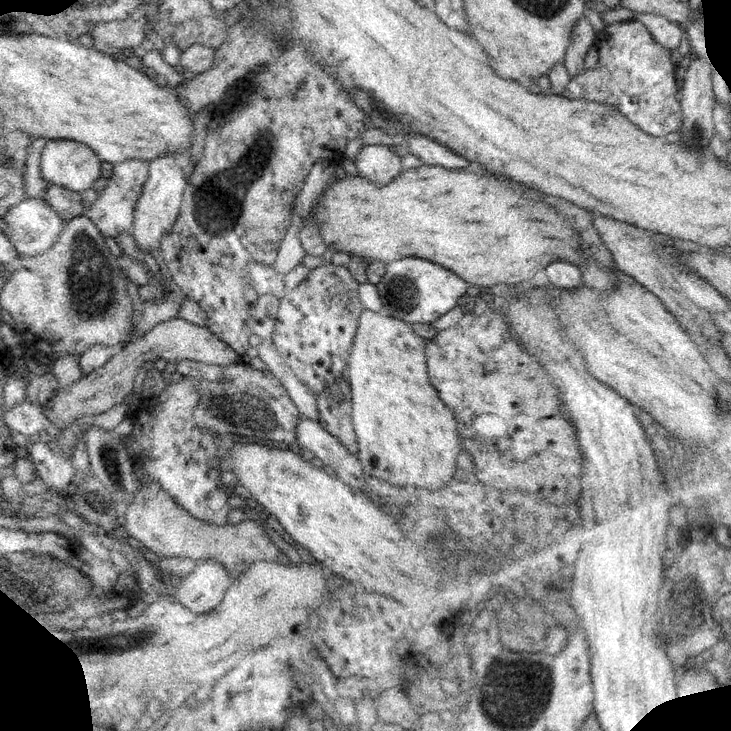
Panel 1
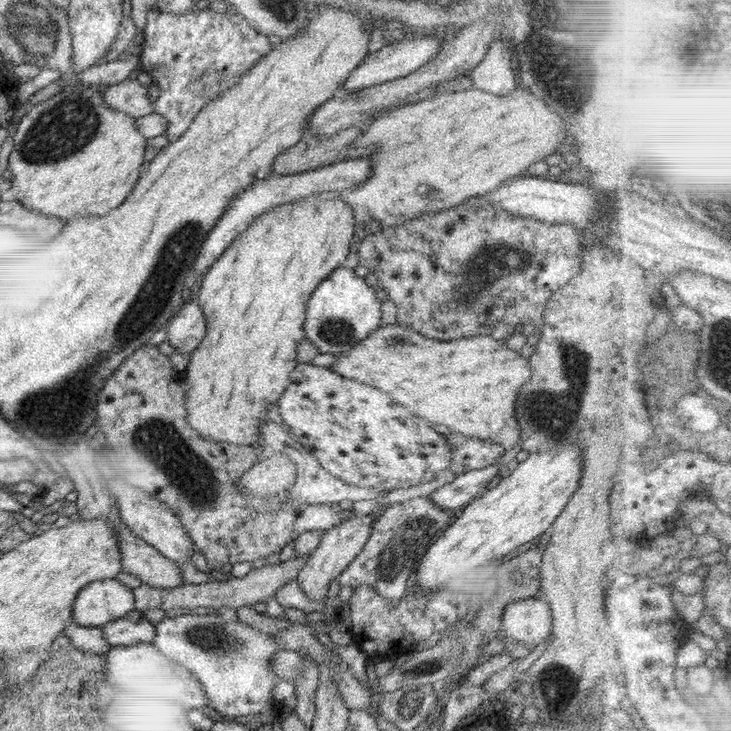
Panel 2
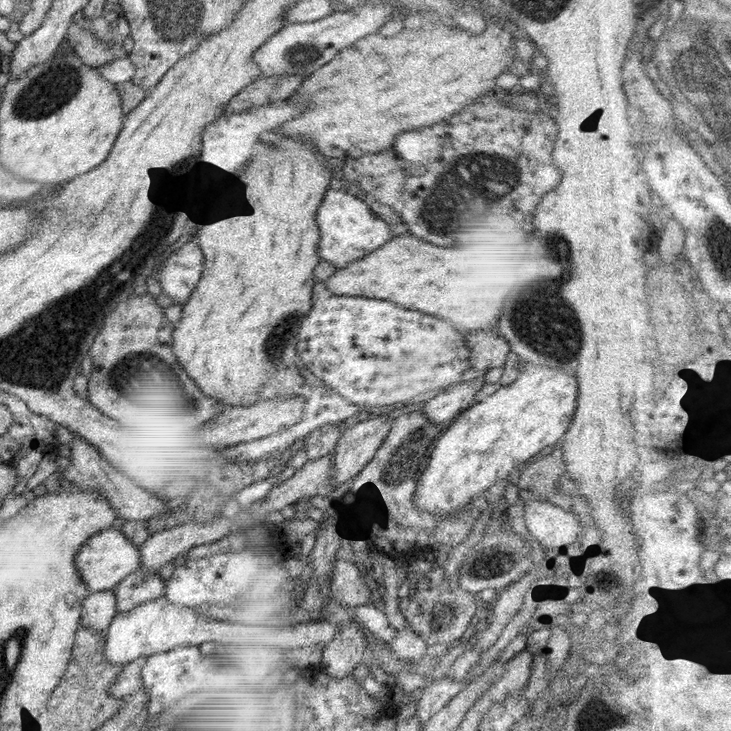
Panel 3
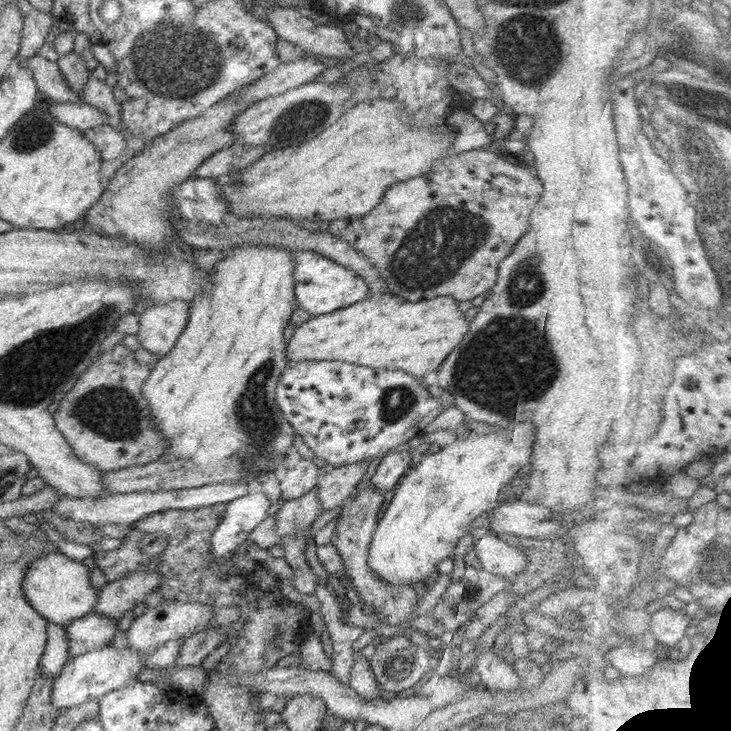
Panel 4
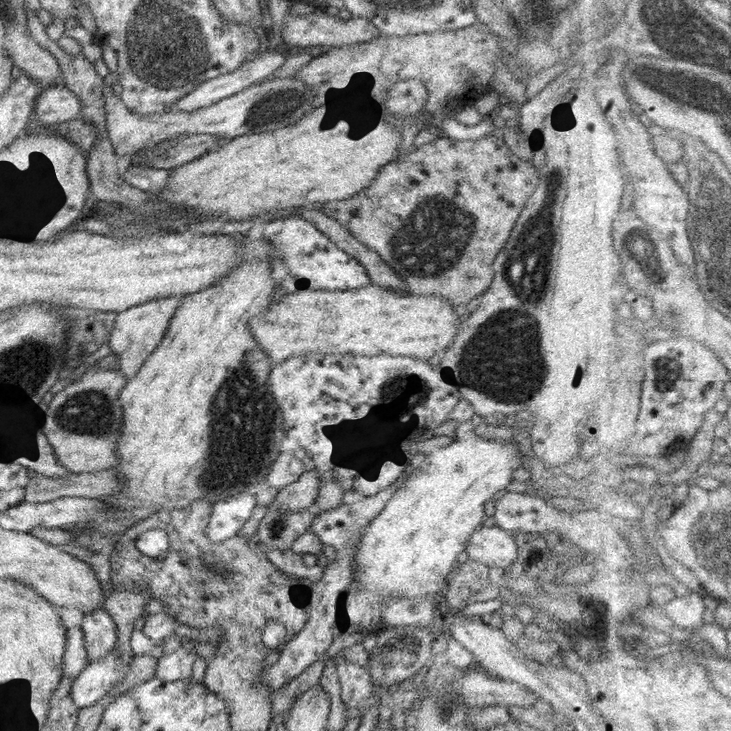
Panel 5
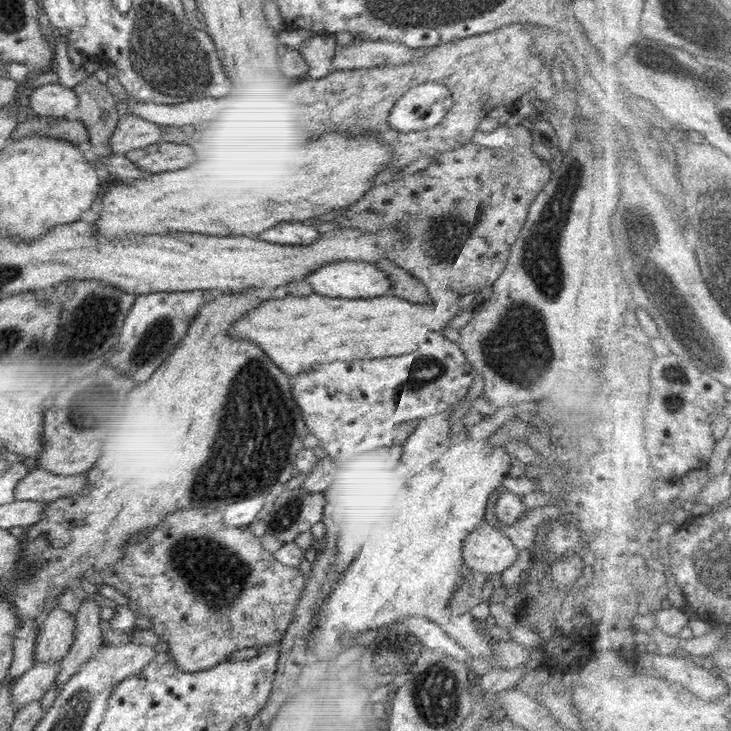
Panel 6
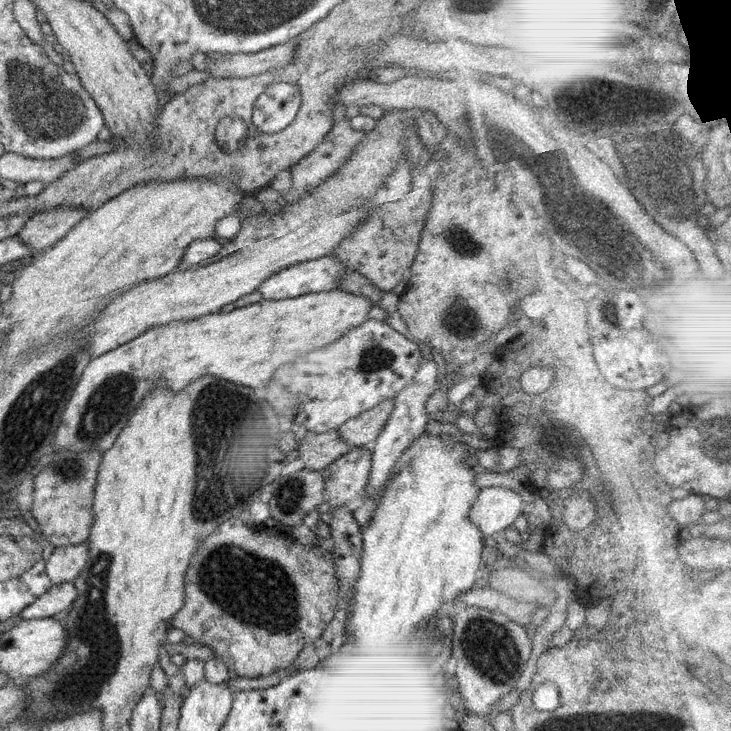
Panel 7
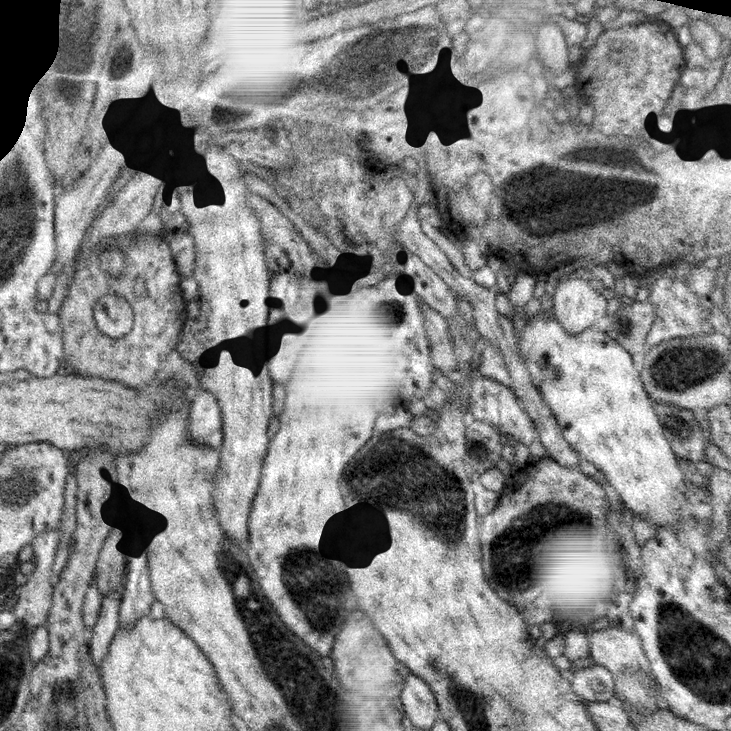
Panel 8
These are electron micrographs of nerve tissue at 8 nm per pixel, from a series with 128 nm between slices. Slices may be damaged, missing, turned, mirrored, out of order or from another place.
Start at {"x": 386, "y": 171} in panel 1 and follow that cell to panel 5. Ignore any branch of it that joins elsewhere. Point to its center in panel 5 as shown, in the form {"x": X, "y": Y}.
{"x": 138, "y": 331}

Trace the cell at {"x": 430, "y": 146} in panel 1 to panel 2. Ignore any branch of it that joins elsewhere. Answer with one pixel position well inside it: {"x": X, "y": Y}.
{"x": 264, "y": 195}

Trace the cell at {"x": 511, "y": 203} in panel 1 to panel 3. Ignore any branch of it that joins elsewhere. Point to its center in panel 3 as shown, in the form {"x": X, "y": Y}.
{"x": 236, "y": 338}

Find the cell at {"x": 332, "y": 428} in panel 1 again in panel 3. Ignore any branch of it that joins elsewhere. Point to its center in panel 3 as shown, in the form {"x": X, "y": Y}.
{"x": 489, "y": 351}

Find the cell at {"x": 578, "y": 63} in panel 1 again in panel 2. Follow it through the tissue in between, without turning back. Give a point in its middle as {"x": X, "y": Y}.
{"x": 128, "y": 95}

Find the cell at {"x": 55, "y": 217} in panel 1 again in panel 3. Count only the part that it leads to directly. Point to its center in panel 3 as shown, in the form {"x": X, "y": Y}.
{"x": 156, "y": 627}

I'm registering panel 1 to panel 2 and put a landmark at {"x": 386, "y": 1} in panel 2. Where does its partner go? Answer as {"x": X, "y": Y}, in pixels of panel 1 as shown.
{"x": 727, "y": 234}

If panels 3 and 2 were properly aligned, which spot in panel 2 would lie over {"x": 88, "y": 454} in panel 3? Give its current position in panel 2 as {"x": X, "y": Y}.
{"x": 95, "y": 507}

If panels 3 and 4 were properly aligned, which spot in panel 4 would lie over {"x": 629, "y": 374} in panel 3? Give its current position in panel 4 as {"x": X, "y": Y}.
{"x": 611, "y": 403}

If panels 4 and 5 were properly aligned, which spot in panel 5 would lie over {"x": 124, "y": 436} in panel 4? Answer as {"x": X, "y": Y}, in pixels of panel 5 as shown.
{"x": 113, "y": 439}

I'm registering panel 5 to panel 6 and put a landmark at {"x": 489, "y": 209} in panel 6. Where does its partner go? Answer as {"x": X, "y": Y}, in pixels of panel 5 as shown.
{"x": 471, "y": 228}

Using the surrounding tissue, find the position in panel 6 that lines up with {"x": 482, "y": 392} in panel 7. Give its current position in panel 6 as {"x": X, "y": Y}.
{"x": 516, "y": 426}

